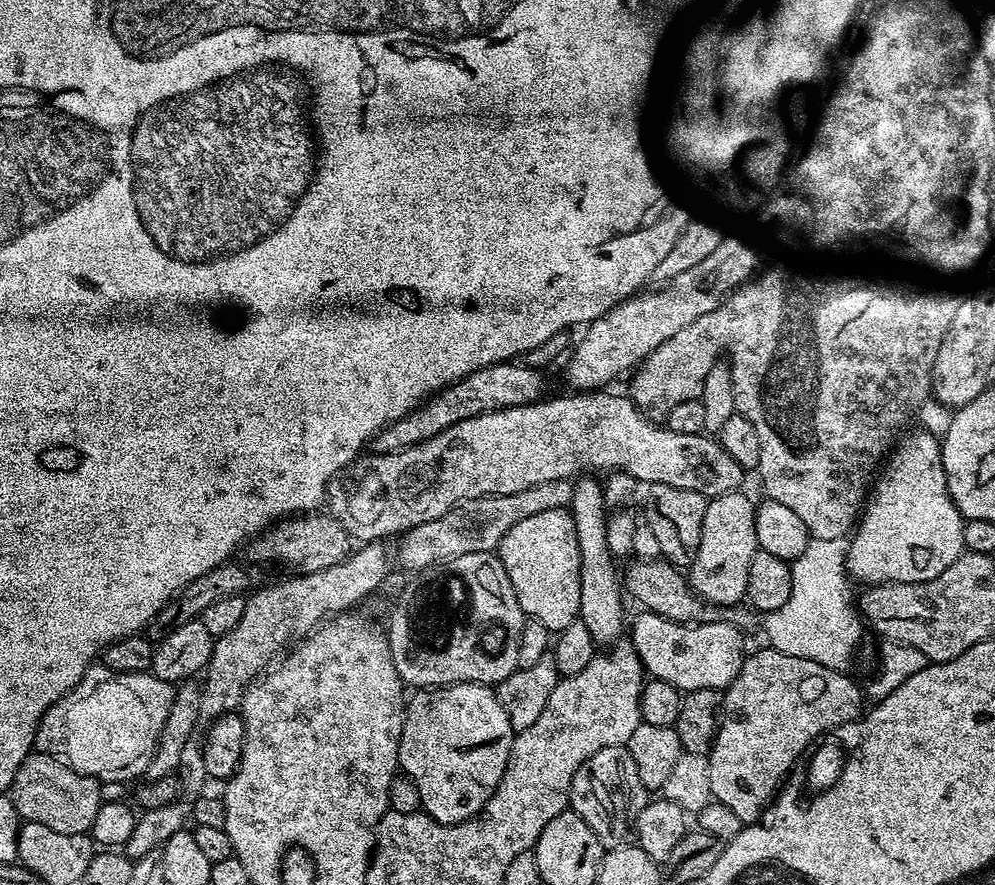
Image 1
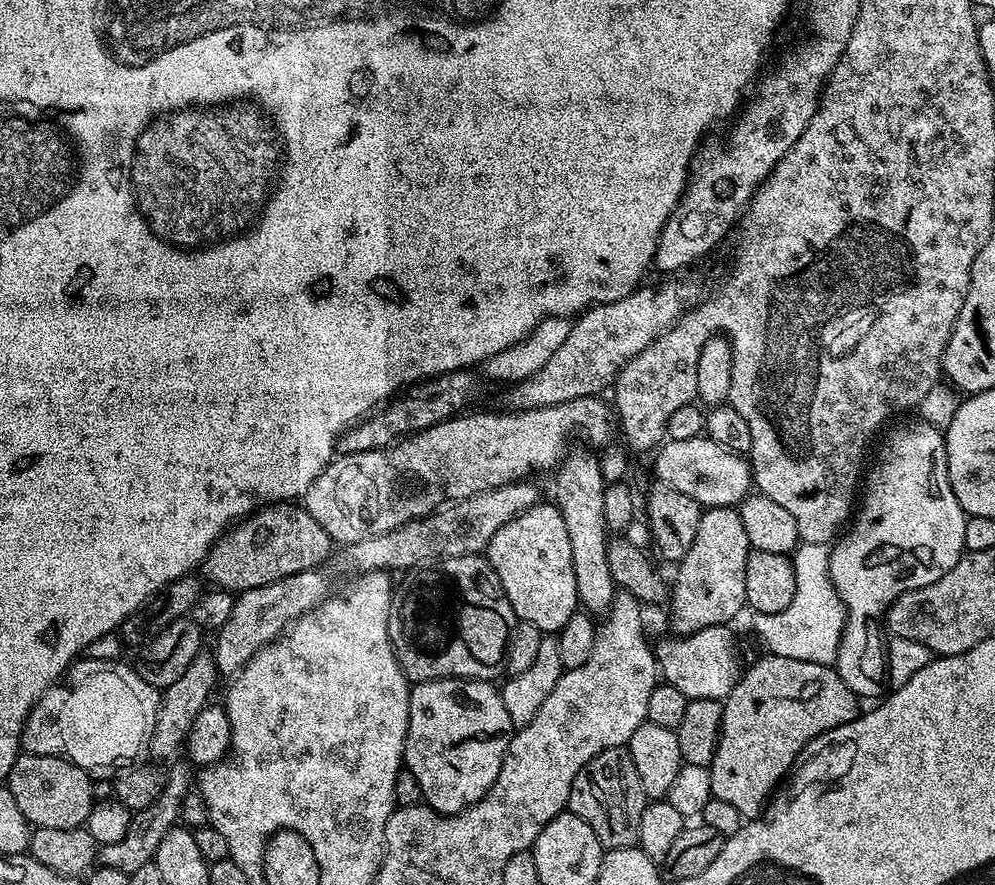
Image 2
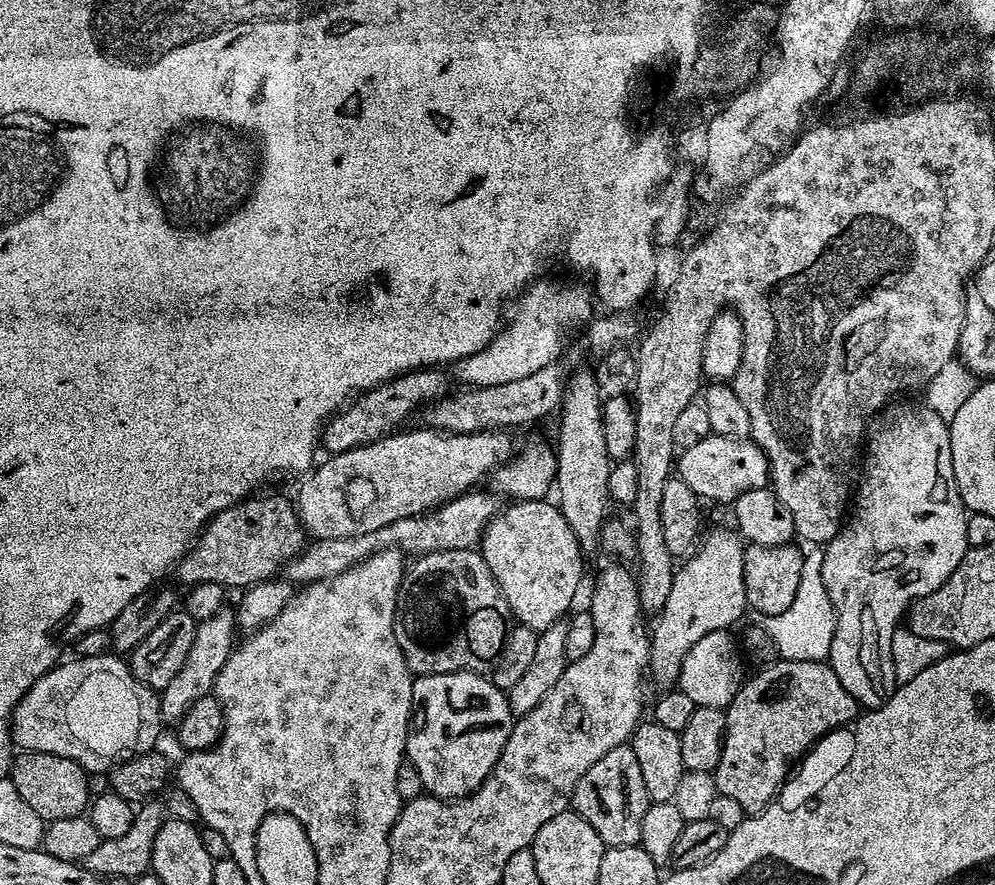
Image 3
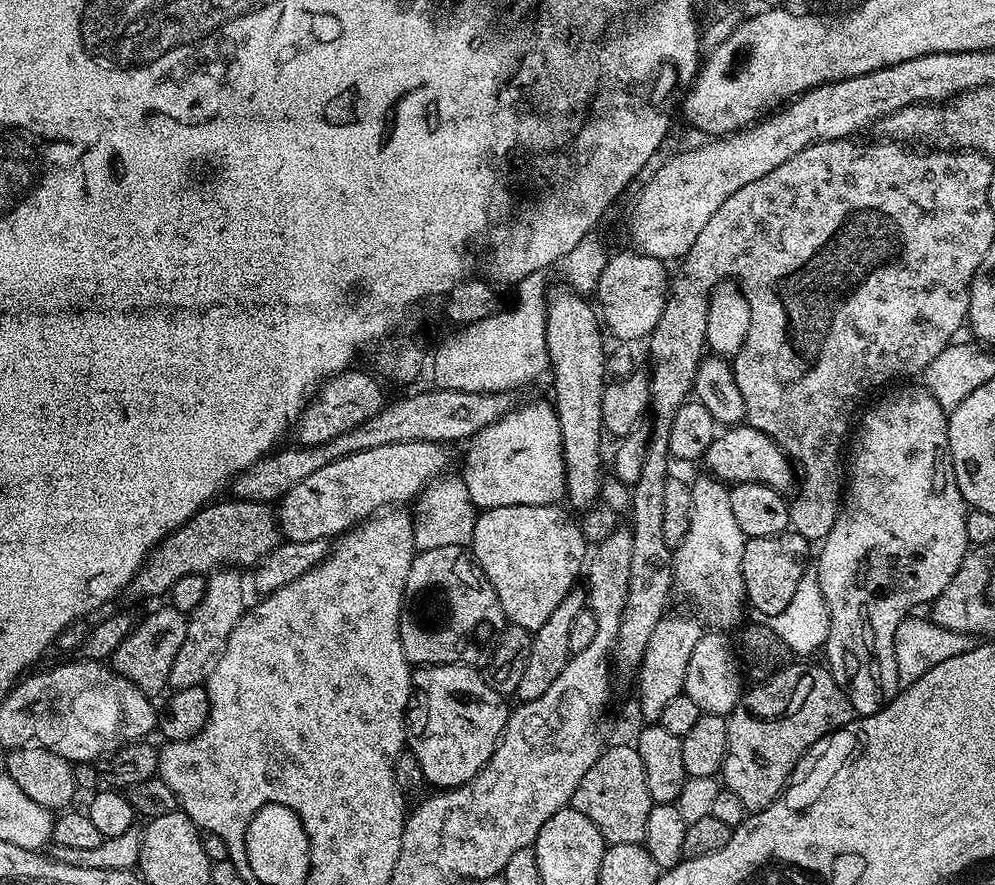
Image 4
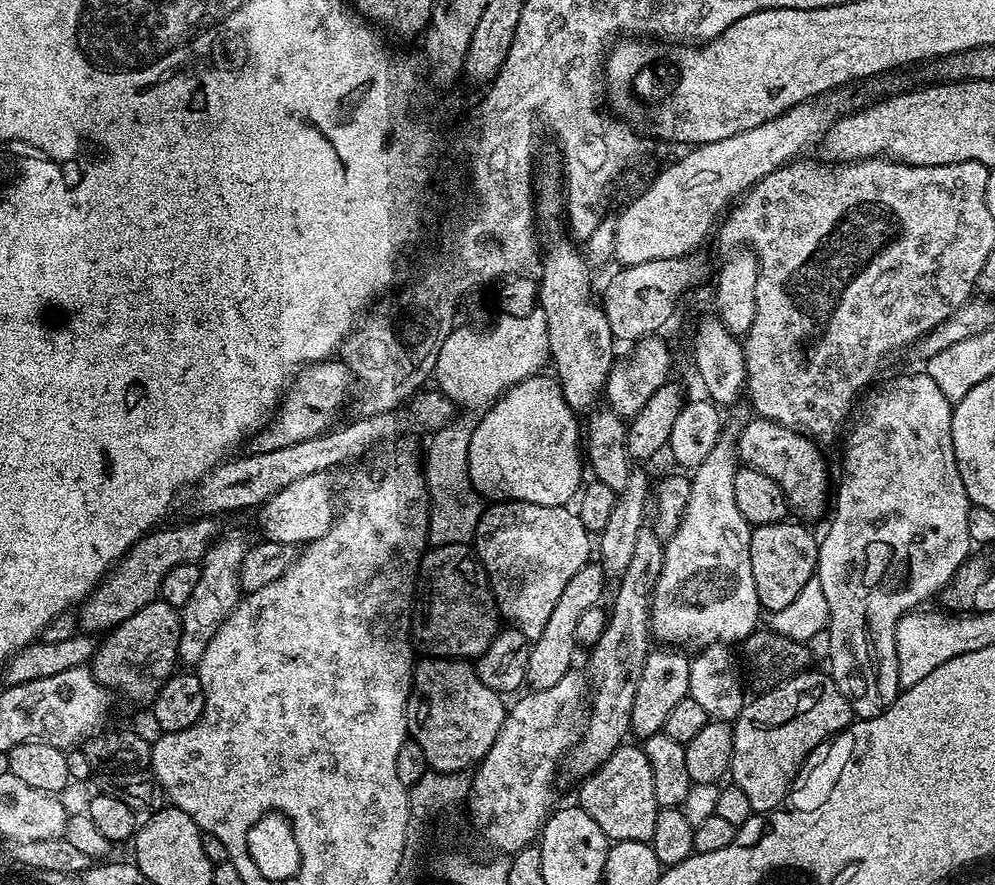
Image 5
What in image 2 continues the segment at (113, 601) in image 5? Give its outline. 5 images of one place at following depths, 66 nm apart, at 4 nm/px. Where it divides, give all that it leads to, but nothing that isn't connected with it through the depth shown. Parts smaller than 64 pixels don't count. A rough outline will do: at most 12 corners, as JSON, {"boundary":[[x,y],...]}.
{"boundary":[[296,502],[267,504],[209,550],[239,594],[311,572],[334,541]]}

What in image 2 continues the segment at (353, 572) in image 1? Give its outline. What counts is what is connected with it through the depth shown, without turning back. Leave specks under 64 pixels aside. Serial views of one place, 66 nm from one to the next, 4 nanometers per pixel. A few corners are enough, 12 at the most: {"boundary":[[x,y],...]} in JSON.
{"boundary":[[323,571],[239,593],[214,636],[228,678],[328,599]]}

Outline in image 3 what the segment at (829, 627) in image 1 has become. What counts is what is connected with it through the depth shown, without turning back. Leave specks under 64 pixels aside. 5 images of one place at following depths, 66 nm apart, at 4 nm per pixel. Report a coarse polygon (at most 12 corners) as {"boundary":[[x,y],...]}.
{"boundary":[[804,552],[790,610],[763,628],[785,660],[824,660],[824,553]]}

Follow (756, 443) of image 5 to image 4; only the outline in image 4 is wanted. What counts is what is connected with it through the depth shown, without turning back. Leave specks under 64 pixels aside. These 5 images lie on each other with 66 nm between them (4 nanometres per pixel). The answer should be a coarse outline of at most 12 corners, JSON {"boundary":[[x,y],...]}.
{"boundary":[[728,426],[702,464],[715,479],[787,493],[793,461],[765,432]]}

